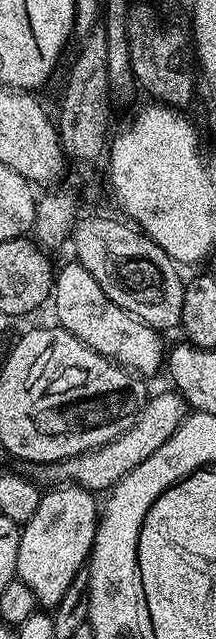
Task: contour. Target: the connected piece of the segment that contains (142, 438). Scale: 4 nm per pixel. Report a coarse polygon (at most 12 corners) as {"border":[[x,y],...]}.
{"border":[[176,391],[147,400],[116,439],[45,466],[50,483],[109,491],[178,430]]}

